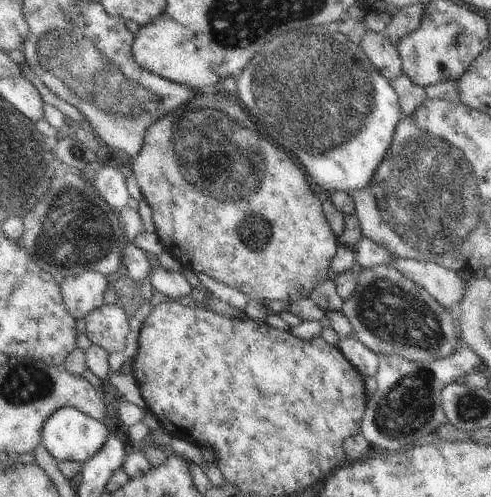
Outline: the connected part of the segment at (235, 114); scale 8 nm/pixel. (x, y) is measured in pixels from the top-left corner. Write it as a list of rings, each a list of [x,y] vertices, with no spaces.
[[[218,89],[205,91],[205,93],[198,90],[198,93],[182,106],[152,123],[152,126],[146,131],[140,152],[133,157],[132,172],[141,188],[144,199],[153,212],[156,234],[162,241],[165,250],[180,262],[184,269],[191,273],[206,274],[210,278],[235,287],[252,300],[288,300],[292,304],[294,301],[308,297],[318,284],[326,282],[330,260],[334,258],[338,250],[339,240],[332,232],[330,223],[324,216],[323,202],[310,188],[308,174],[304,168],[287,151],[282,152],[280,148],[276,148],[268,140],[260,140],[260,134],[252,128],[252,120],[248,120],[248,116],[250,113],[230,94],[225,94]]]

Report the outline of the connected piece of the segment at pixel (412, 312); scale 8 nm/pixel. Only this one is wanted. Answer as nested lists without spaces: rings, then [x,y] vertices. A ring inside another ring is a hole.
[[[390,265],[364,269],[341,311],[349,318],[352,336],[378,355],[398,355],[413,363],[431,363],[459,350],[462,336],[456,309],[442,306],[425,288]]]

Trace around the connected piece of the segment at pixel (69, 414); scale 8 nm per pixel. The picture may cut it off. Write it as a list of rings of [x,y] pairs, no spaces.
[[[74,407],[59,408],[46,420],[41,433],[42,446],[57,461],[78,461],[82,464],[98,454],[109,437],[108,428],[103,421],[96,420]]]

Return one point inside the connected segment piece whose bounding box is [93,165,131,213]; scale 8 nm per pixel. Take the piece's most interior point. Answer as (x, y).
(110, 183)

